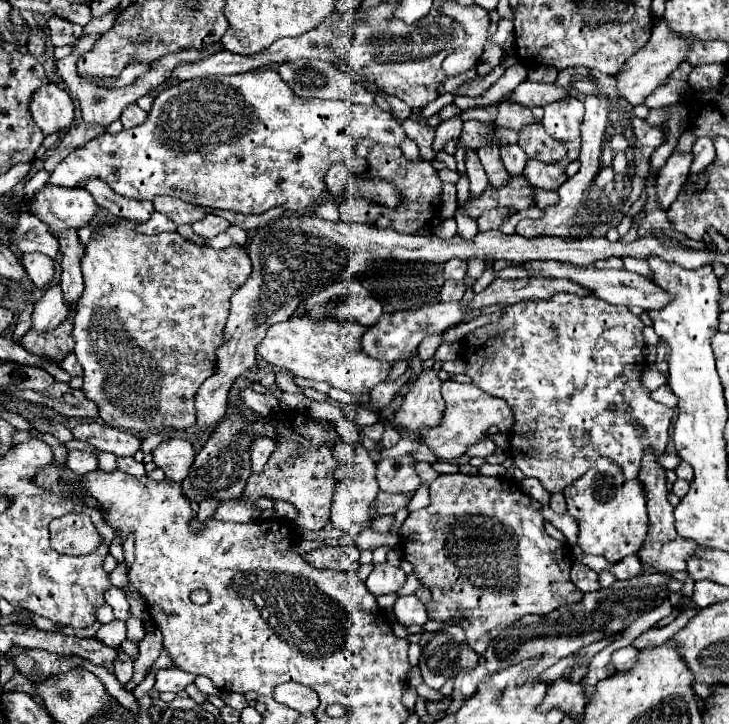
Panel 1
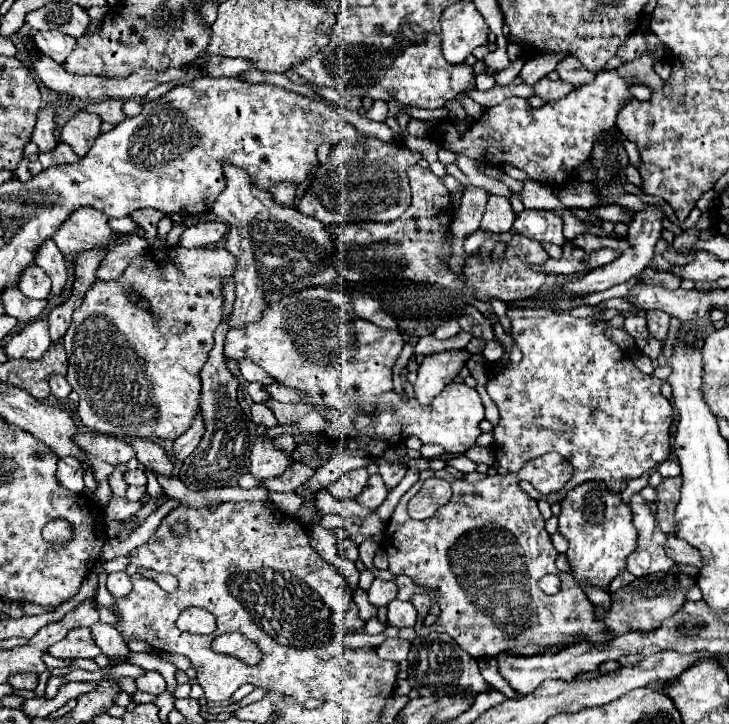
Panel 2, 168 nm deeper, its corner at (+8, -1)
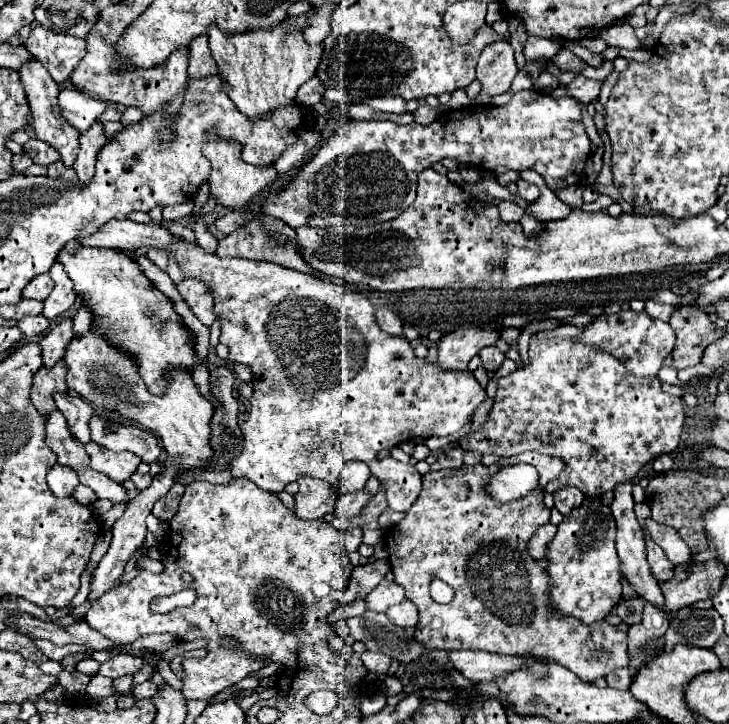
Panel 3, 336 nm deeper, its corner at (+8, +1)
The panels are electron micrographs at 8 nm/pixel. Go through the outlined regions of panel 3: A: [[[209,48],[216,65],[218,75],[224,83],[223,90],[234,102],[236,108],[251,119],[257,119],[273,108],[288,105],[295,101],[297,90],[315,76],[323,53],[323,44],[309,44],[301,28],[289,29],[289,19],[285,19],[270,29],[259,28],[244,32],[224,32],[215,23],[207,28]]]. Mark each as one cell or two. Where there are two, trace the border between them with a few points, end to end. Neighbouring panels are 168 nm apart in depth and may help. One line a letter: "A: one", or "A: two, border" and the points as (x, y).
A: one

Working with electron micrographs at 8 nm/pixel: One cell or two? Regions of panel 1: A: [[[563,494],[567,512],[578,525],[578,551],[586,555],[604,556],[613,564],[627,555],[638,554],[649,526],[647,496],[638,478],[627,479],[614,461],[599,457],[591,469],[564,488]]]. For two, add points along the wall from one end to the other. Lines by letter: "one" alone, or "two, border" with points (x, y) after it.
A: one

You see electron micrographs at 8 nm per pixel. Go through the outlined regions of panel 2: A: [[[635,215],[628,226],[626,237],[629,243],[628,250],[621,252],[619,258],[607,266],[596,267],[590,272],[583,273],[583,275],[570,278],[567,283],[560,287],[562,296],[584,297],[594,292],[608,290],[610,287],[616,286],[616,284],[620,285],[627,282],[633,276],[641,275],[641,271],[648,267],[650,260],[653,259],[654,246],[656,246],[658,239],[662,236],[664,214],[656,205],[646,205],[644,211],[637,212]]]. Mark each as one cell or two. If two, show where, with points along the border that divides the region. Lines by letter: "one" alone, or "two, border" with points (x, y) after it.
A: one

